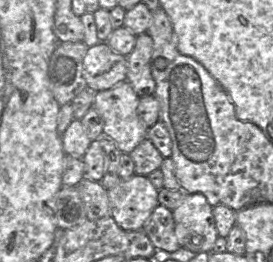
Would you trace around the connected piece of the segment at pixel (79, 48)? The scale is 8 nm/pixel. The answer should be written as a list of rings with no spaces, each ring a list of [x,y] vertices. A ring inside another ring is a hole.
[[[58,42],[48,64],[50,90],[60,106],[87,89],[83,76],[83,59],[88,46],[83,42]]]

